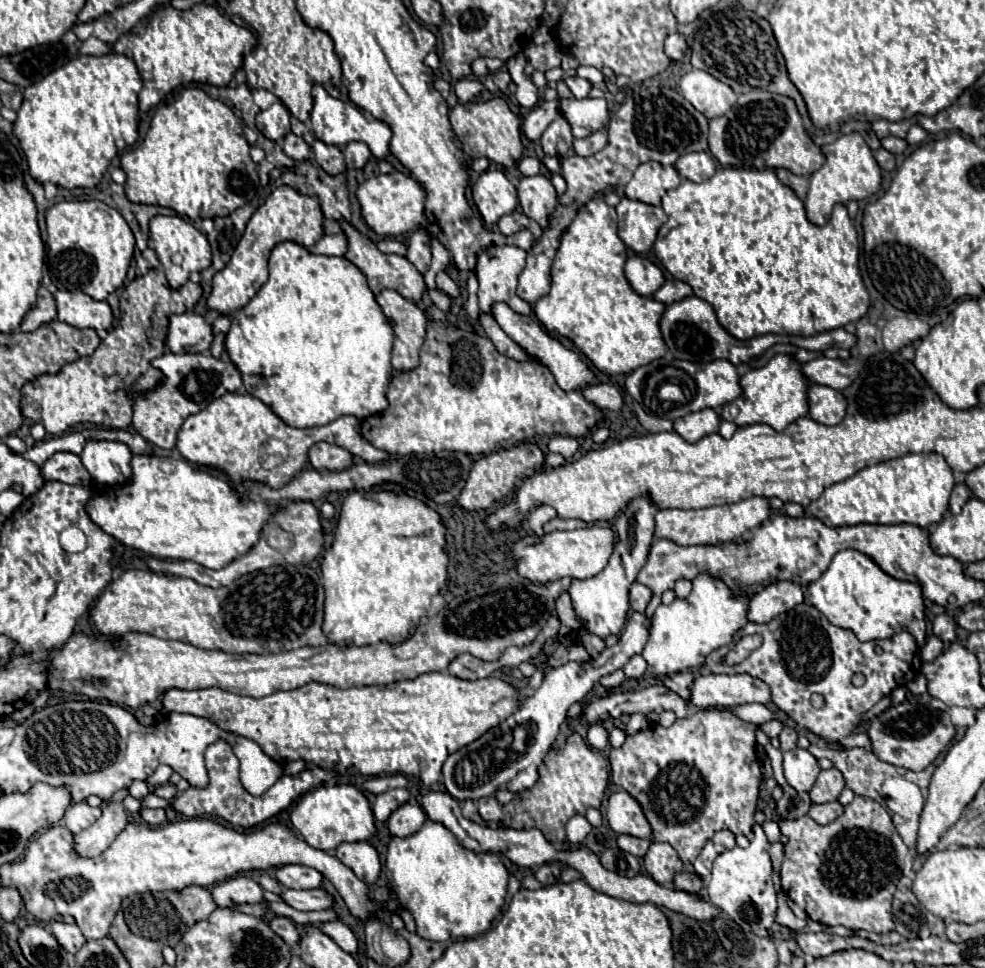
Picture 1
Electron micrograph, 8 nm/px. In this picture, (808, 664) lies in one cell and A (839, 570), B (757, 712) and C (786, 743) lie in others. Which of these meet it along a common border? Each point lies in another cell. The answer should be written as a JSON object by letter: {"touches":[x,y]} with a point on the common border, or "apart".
{"A":{"touches":[838,625]},"B":{"touches":[777,709]},"C":{"touches":[795,727]}}

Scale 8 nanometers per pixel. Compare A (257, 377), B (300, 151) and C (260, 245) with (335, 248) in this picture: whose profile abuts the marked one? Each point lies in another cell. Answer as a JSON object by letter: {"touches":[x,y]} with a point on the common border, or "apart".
{"A":{"touches":[325,254]},"B":"apart","C":{"touches":[317,242]}}

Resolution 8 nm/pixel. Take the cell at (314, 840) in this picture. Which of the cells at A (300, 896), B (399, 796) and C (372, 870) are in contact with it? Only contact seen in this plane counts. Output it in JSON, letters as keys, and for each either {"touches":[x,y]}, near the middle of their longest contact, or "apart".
{"A":"apart","B":{"touches":[373,815]},"C":{"touches":[352,842]}}

